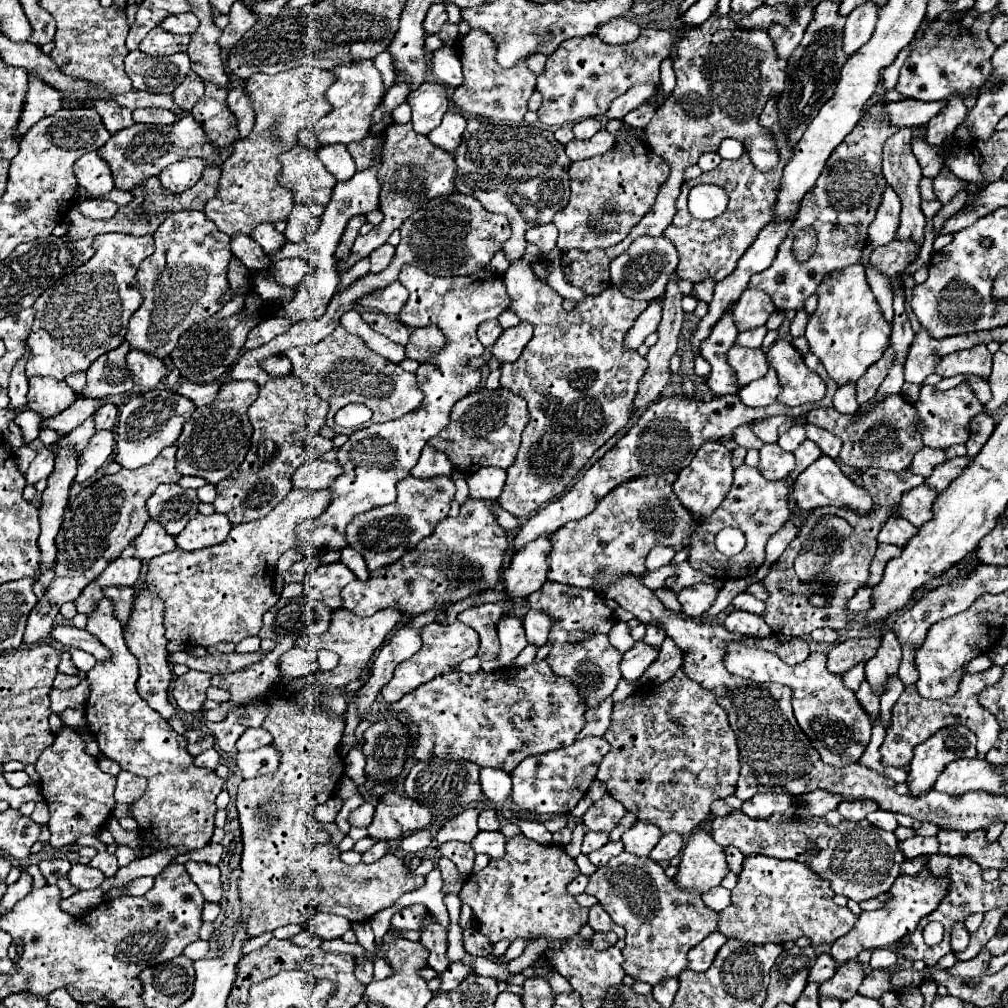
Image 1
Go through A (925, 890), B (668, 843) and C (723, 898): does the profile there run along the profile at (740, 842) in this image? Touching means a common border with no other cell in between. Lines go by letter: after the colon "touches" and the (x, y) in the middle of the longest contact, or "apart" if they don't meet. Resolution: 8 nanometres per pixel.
A: touches (892, 882)
B: apart
C: apart

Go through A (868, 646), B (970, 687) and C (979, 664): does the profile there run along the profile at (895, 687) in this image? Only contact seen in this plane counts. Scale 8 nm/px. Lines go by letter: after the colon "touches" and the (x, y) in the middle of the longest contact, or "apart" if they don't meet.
A: apart
B: touches (894, 704)
C: apart

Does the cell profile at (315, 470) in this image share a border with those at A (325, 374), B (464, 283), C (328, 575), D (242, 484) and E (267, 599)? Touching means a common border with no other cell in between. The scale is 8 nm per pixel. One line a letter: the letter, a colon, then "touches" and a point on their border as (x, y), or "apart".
A: apart
B: touches (338, 476)
C: apart
D: touches (294, 472)
E: touches (309, 488)

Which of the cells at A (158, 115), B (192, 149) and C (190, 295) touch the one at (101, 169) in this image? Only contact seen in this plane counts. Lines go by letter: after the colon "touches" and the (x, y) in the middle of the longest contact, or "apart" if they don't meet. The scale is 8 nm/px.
A: apart
B: touches (108, 165)
C: apart

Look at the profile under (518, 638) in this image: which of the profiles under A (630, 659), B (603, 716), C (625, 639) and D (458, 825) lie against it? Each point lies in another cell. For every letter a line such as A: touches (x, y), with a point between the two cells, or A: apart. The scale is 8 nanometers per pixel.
A: apart
B: apart
C: apart
D: apart

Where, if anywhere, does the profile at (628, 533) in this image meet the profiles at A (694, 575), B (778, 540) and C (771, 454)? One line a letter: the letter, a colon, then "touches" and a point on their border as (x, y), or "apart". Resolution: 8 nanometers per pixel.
A: touches (701, 571)
B: touches (769, 537)
C: touches (766, 477)

